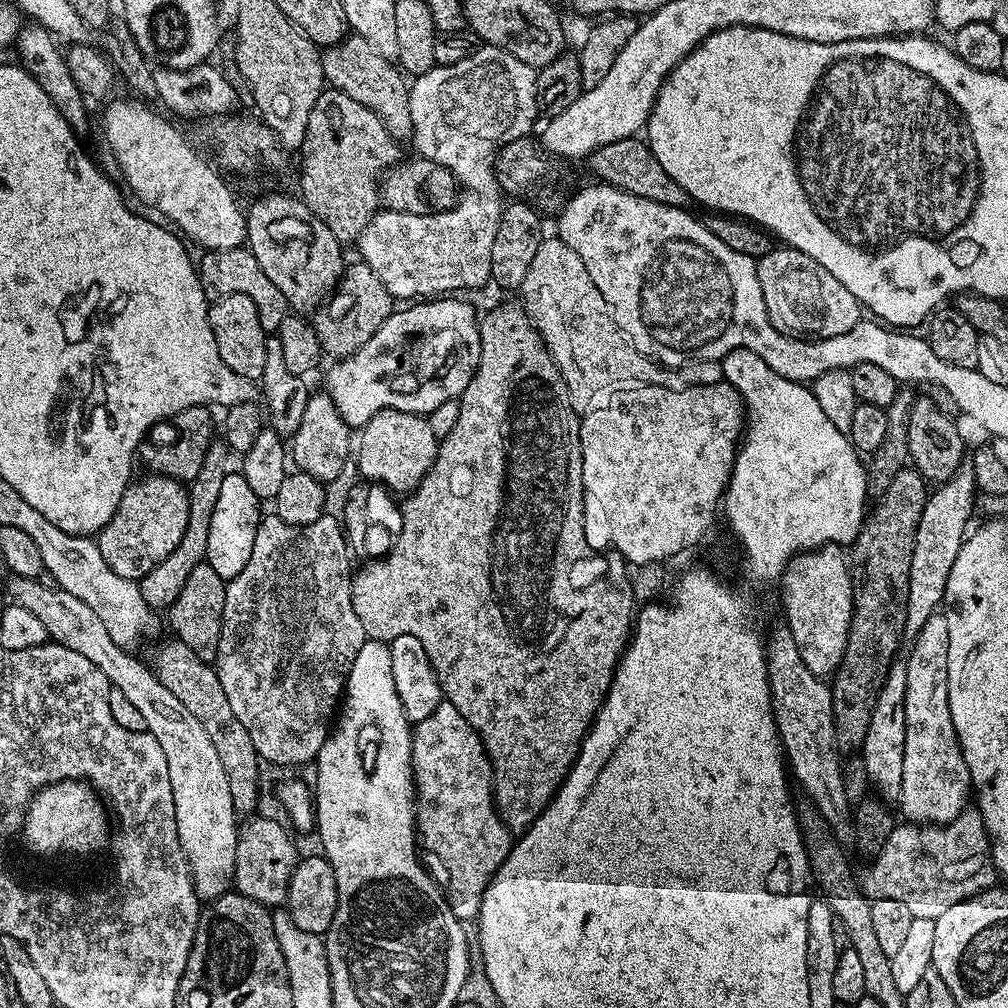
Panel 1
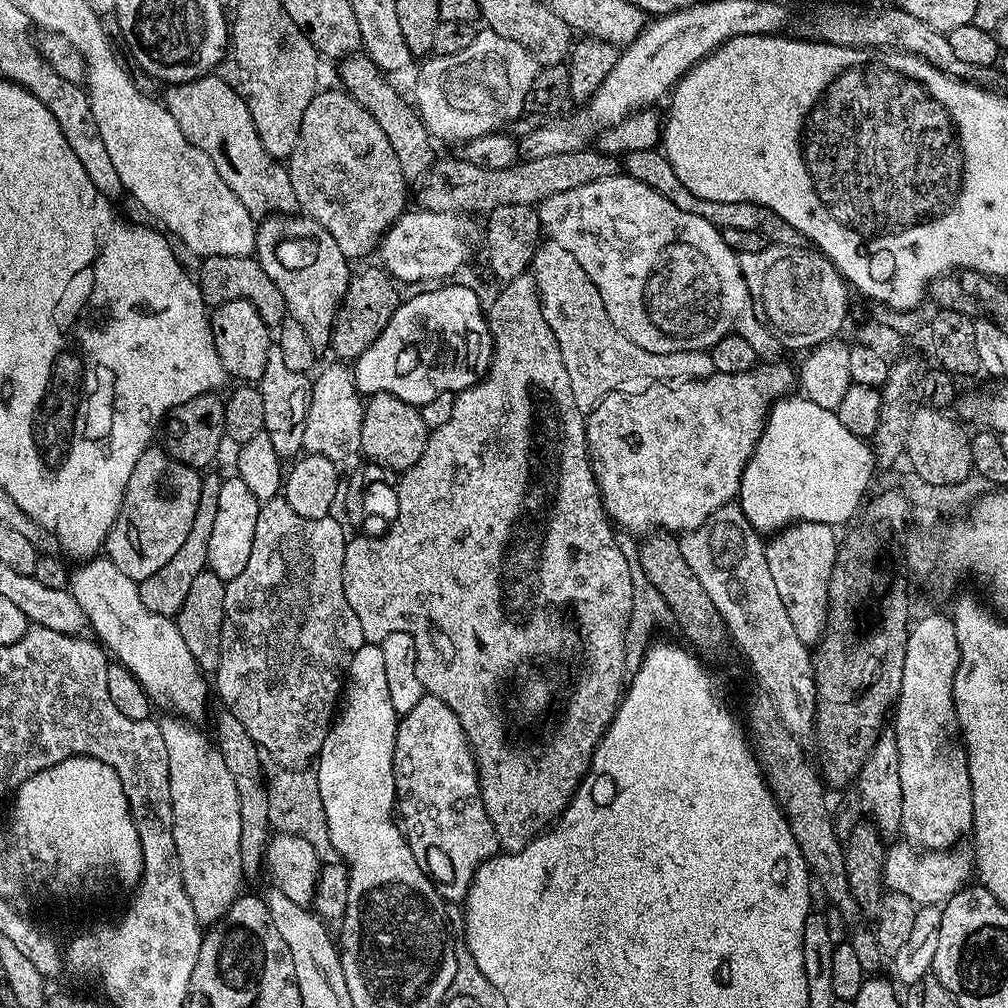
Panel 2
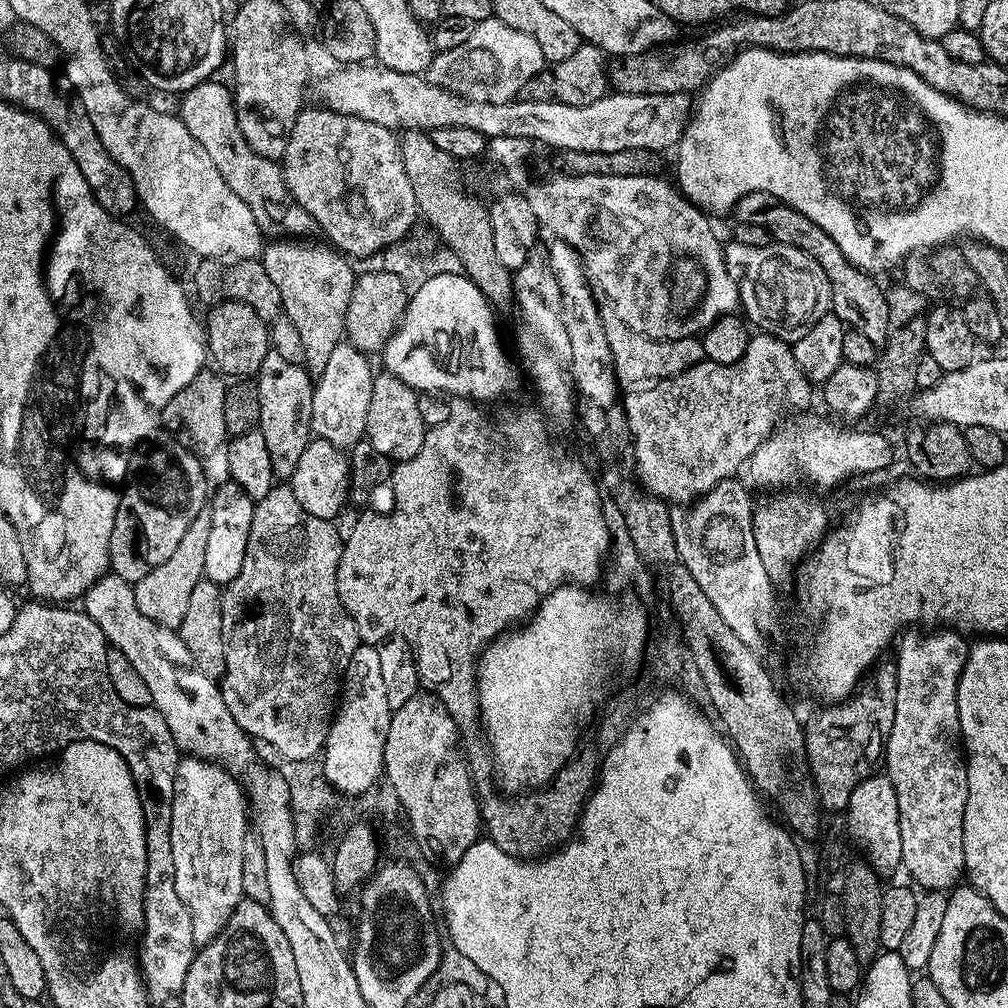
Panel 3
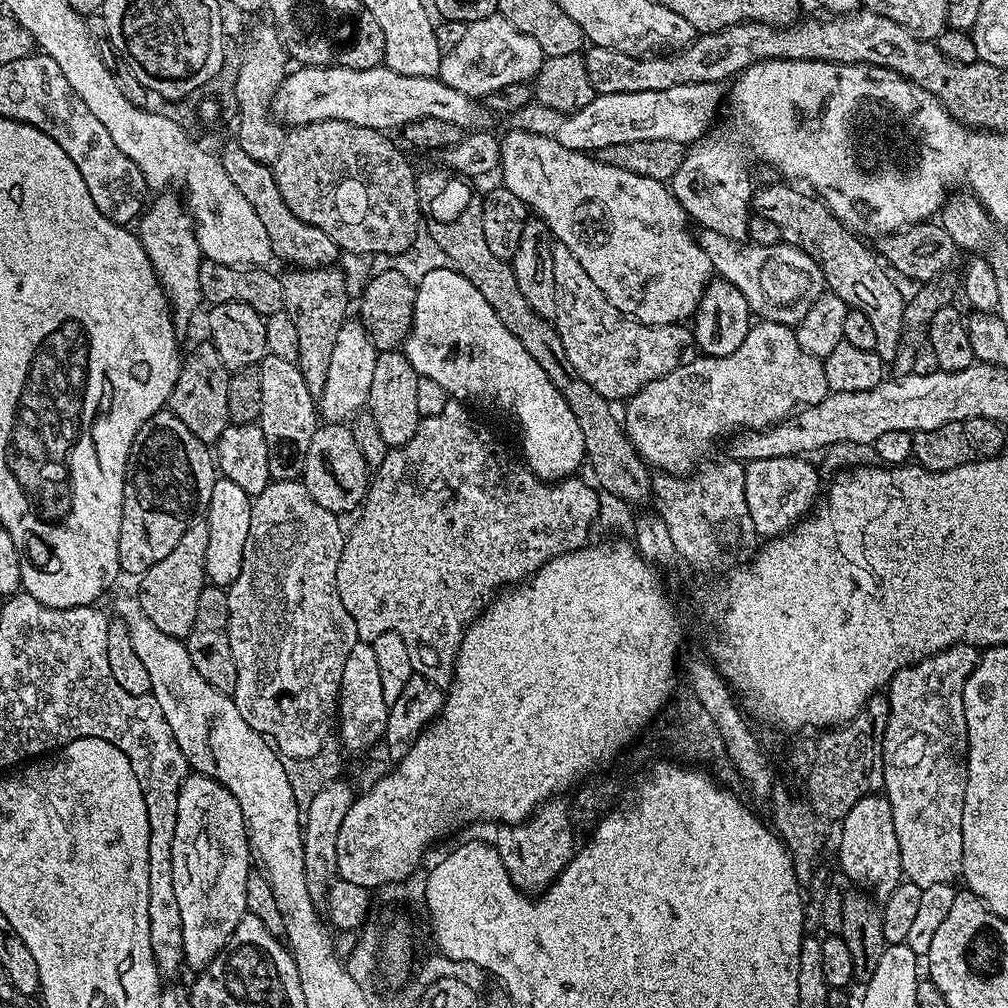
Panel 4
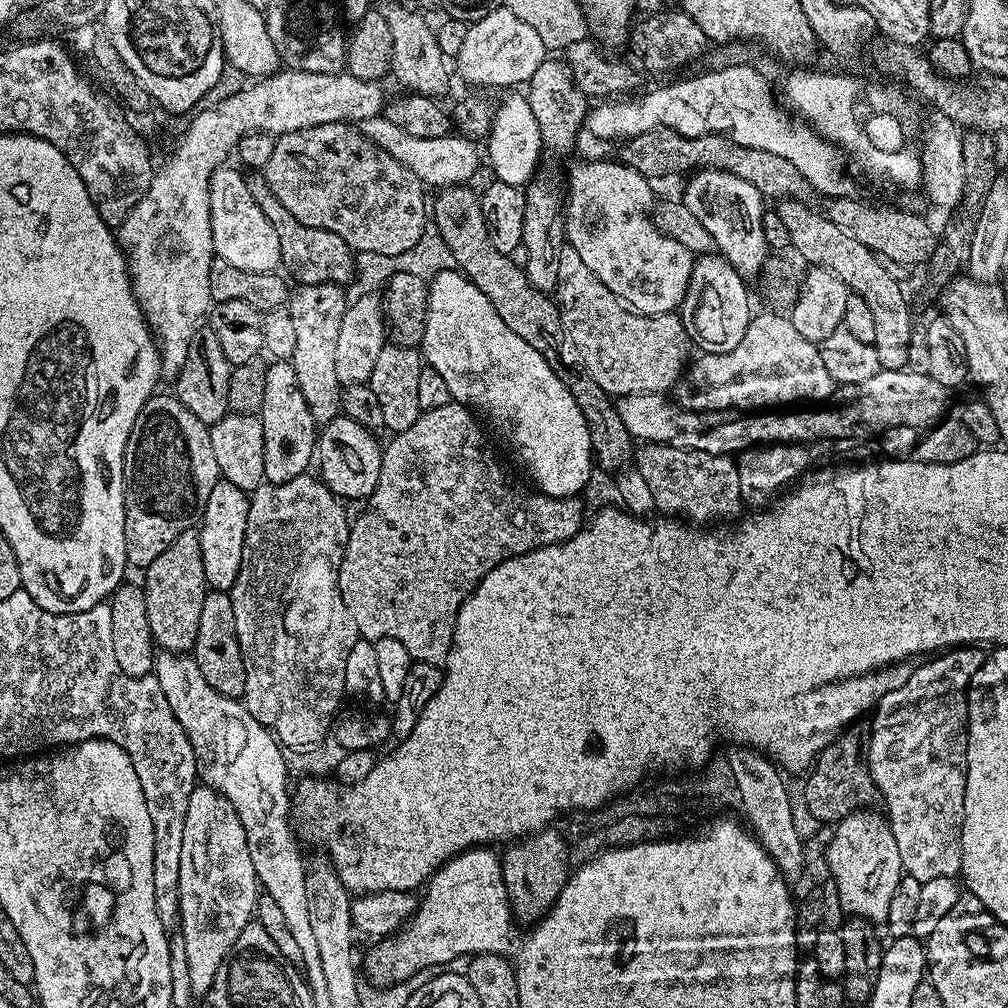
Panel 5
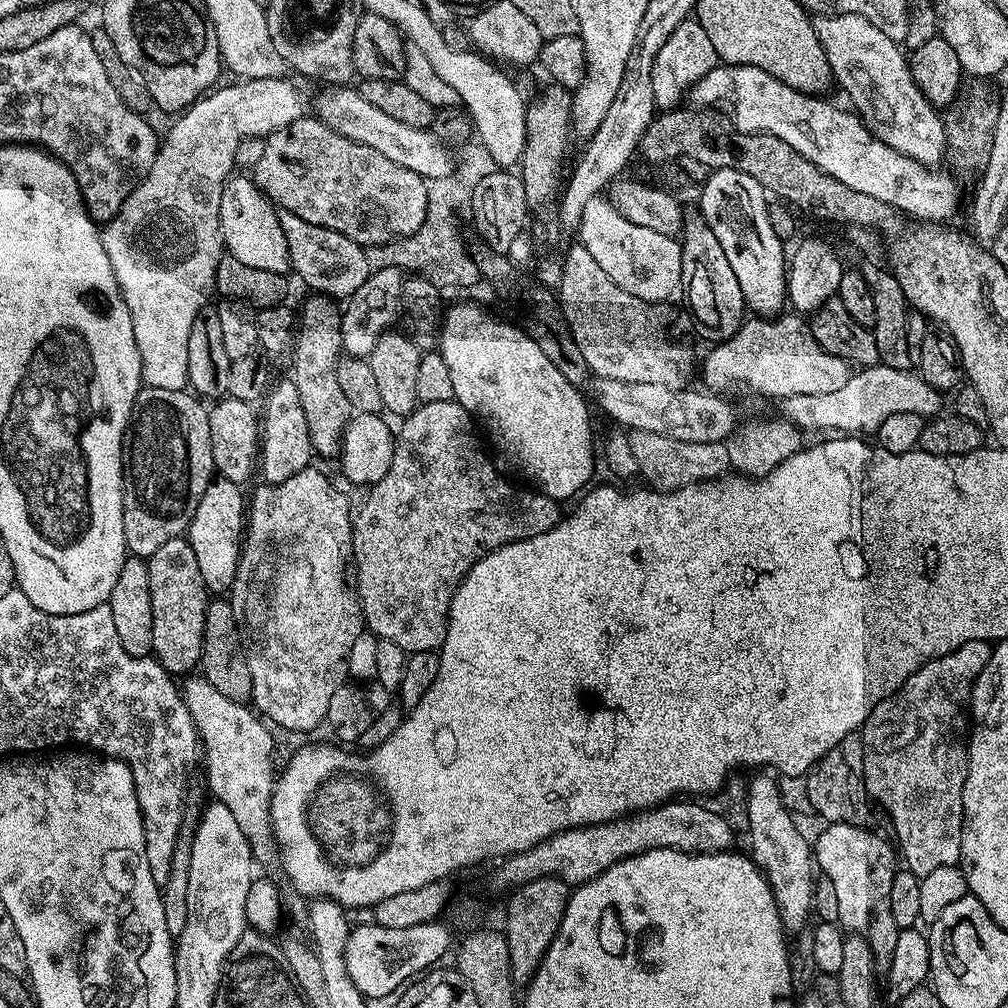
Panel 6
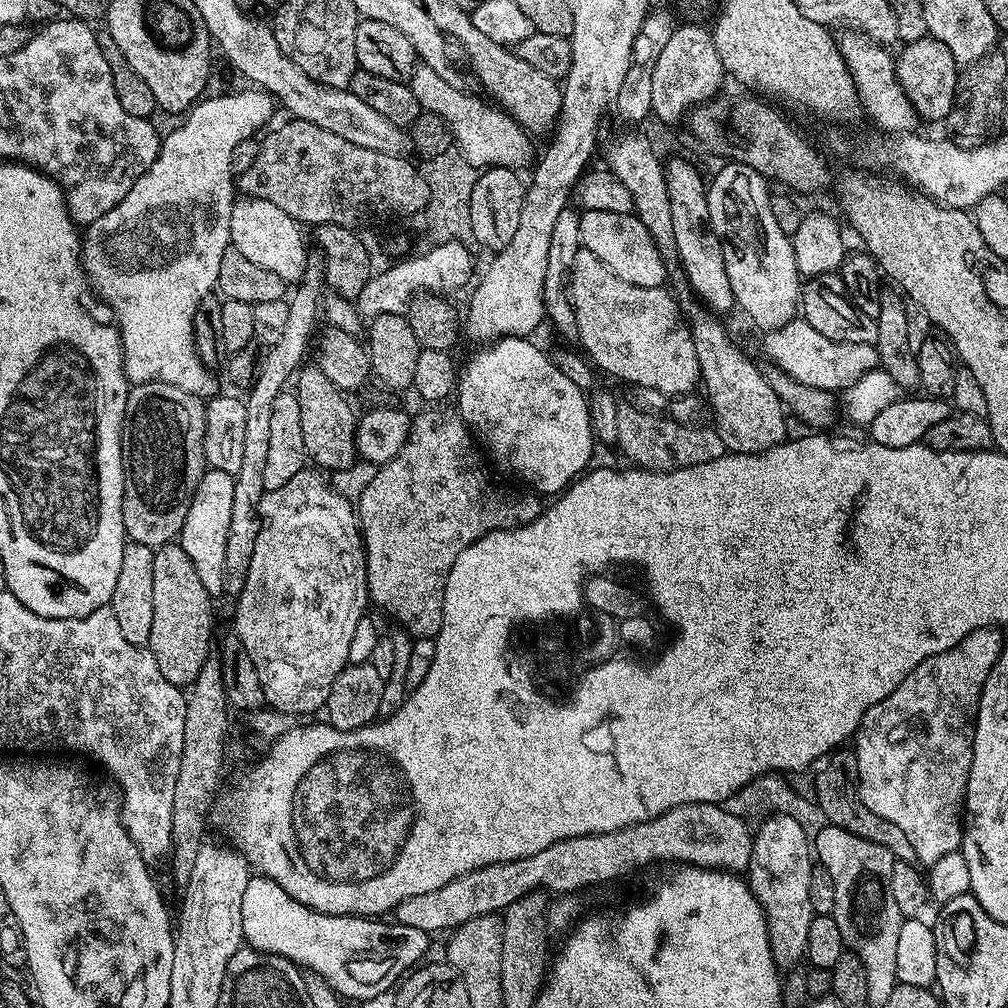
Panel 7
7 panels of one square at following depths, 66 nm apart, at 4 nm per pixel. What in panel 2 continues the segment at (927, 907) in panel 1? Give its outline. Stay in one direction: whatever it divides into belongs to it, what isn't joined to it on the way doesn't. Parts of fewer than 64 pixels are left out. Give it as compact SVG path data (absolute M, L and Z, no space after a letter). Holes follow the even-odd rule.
M907 842L899 843L887 849L883 885L887 891L906 894L906 898L913 900L917 906L943 906L955 892L960 891L971 881L968 879L973 879L974 852L971 847L953 846L943 852L925 851L918 854L913 845Z

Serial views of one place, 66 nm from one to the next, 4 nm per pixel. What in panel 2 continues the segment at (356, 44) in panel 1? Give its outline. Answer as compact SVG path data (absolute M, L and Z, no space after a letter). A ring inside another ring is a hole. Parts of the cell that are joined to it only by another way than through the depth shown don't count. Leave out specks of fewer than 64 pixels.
M357 54L348 57L347 60L339 61L340 80L349 96L363 107L382 126L382 134L394 146L394 154L398 154L398 166L402 166L402 174L409 182L419 181L425 176L432 165L438 159L438 153L432 149L434 138L428 132L420 113L411 103L404 101L404 96L391 84L389 77L381 72L380 67L375 64L366 54Z

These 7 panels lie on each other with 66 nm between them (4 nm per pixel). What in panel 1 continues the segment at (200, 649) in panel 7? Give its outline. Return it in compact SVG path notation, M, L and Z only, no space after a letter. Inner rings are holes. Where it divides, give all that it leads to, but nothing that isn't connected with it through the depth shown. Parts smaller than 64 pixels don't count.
M214 442L206 450L206 458L202 458L202 470L198 470L198 478L190 482L188 488L188 497L190 498L190 518L186 522L186 534L182 534L182 542L150 570L150 574L138 581L142 590L142 598L154 610L166 610L182 594L182 586L186 586L186 578L194 566L205 563L204 555L206 554L206 541L210 539L210 517L214 514L214 505L218 502L218 493L222 487L222 481L226 479L226 474L230 471L228 464L230 449L223 442Z

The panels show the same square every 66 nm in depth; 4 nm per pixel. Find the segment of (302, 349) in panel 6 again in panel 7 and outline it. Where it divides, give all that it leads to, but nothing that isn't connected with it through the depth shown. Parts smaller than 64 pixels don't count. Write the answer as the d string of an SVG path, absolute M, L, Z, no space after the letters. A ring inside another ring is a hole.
M317 366L301 367L294 380L294 391L298 398L298 410L302 414L302 442L307 459L312 460L317 469L340 471L357 463L356 426L358 412L348 405L349 398L336 388Z

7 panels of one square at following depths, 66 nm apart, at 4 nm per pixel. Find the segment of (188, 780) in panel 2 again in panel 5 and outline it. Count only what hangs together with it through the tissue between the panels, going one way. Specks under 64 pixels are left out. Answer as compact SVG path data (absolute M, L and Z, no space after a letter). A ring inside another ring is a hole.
M198 786L190 794L190 806L186 806L186 826L182 829L182 864L180 866L180 916L178 919L178 930L182 937L186 940L186 967L190 970L190 981L192 995L196 998L203 998L210 990L210 986L214 982L214 974L218 974L218 970L224 961L228 959L228 955L232 952L234 942L238 942L238 934L242 934L242 930L246 930L246 926L253 923L254 913L256 911L256 898L258 895L258 881L256 871L254 870L254 862L250 862L250 846L246 846L246 830L242 826L242 822L238 818L238 814L234 814L234 806L230 806L230 802L222 794L218 794L212 788Z

